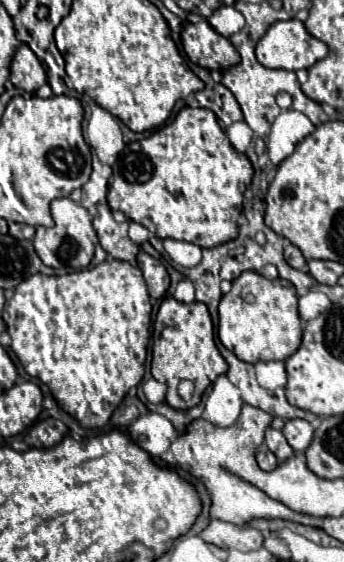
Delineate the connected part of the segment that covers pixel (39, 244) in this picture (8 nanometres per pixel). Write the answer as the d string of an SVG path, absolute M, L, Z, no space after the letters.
M69 197L55 199L51 203L51 215L55 227L37 227L33 237L35 251L39 259L53 269L83 269L93 259L95 246L98 243L97 234L93 228L93 217L85 207L73 203Z

